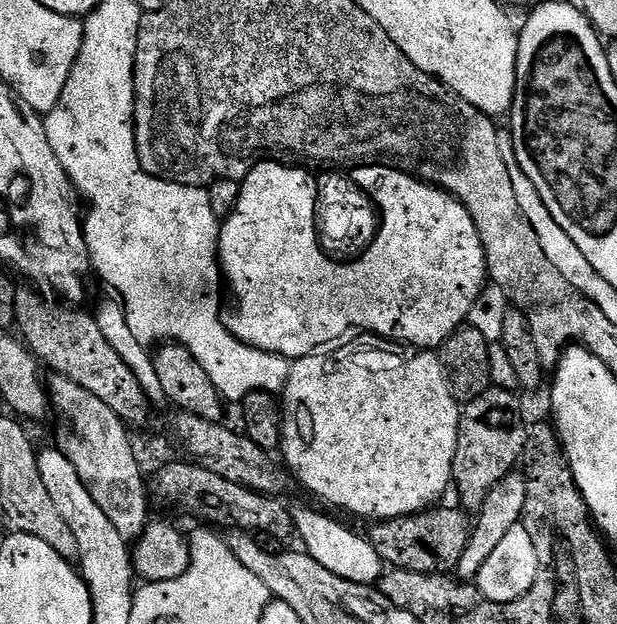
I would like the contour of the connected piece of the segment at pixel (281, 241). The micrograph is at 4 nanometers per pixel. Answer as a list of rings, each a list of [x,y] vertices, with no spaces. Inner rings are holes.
[[[266,158],[266,159],[265,159],[265,160],[264,160],[264,161],[263,161],[263,162],[261,162],[261,164],[256,164],[256,165],[255,165],[255,166],[253,166],[253,168],[252,168],[252,169],[251,169],[251,170],[250,170],[250,174],[246,174],[246,178],[245,178],[245,179],[244,179],[244,180],[242,180],[242,181],[240,181],[240,193],[239,193],[239,194],[238,194],[238,206],[234,206],[234,214],[230,214],[230,215],[229,215],[229,216],[228,216],[228,219],[227,219],[227,220],[225,220],[225,221],[223,221],[223,224],[222,224],[222,227],[221,227],[221,229],[220,229],[220,251],[219,251],[219,253],[218,253],[218,260],[219,260],[219,263],[220,263],[220,264],[221,264],[221,265],[222,265],[222,272],[223,272],[223,275],[224,275],[224,276],[225,276],[225,277],[226,277],[226,280],[229,280],[229,282],[230,282],[230,283],[232,283],[232,296],[233,296],[233,298],[234,298],[234,299],[236,299],[236,301],[234,301],[234,302],[233,302],[233,304],[232,304],[232,309],[230,309],[230,310],[229,310],[229,312],[228,312],[228,309],[227,309],[227,311],[225,311],[225,312],[224,312],[224,313],[223,313],[223,316],[222,316],[222,319],[223,319],[223,322],[224,322],[224,325],[225,325],[225,326],[227,326],[227,328],[228,328],[228,329],[229,329],[229,330],[230,330],[230,334],[234,334],[234,338],[238,338],[238,339],[239,339],[239,340],[241,340],[241,341],[242,341],[242,342],[246,342],[246,343],[247,343],[247,344],[249,344],[249,346],[250,346],[250,347],[251,347],[251,348],[254,348],[254,349],[256,349],[256,351],[257,351],[257,352],[273,352],[273,354],[275,354],[275,356],[287,356],[287,357],[288,357],[288,359],[289,359],[289,361],[292,361],[292,362],[295,362],[295,361],[297,361],[297,360],[300,360],[300,359],[302,359],[302,357],[304,357],[304,356],[310,356],[310,355],[313,355],[313,354],[316,354],[316,353],[319,353],[319,352],[320,352],[320,351],[321,351],[321,350],[324,350],[324,349],[327,349],[327,348],[328,348],[328,347],[329,347],[329,346],[332,346],[332,345],[328,345],[328,346],[327,346],[327,344],[332,344],[332,343],[334,343],[334,342],[335,342],[335,340],[340,340],[340,339],[342,339],[342,338],[343,338],[343,336],[344,336],[344,335],[346,335],[346,334],[347,334],[347,332],[348,332],[348,331],[350,331],[350,330],[351,330],[351,328],[365,328],[365,330],[366,330],[366,331],[368,331],[368,332],[377,332],[377,334],[378,334],[378,335],[380,335],[380,336],[385,336],[385,338],[386,338],[386,339],[388,339],[388,340],[401,340],[401,342],[402,342],[402,343],[404,343],[404,344],[413,344],[413,346],[414,346],[414,347],[413,347],[413,349],[416,349],[416,350],[436,350],[436,349],[439,349],[439,347],[440,347],[440,345],[442,345],[442,344],[444,344],[444,343],[445,343],[445,342],[447,342],[447,341],[448,341],[448,340],[449,340],[449,338],[451,338],[451,336],[452,336],[452,335],[454,335],[454,333],[456,333],[456,332],[457,332],[457,331],[458,331],[458,330],[459,330],[459,329],[460,329],[460,328],[461,328],[461,326],[462,326],[462,325],[463,325],[463,324],[464,324],[464,323],[465,323],[465,321],[467,321],[467,320],[464,320],[464,319],[466,319],[466,318],[467,318],[467,316],[468,316],[468,315],[470,315],[470,314],[471,314],[471,312],[472,312],[472,307],[474,307],[474,306],[475,306],[475,304],[476,304],[476,299],[478,299],[478,298],[479,298],[479,296],[480,296],[480,291],[482,291],[482,290],[483,290],[483,288],[484,288],[484,283],[485,283],[485,284],[486,284],[486,285],[487,285],[487,284],[488,284],[488,283],[489,283],[489,280],[490,280],[490,277],[489,277],[489,275],[488,275],[488,255],[487,255],[487,254],[485,254],[485,252],[484,252],[484,246],[483,246],[483,244],[482,244],[482,238],[481,238],[481,237],[480,237],[480,235],[479,235],[479,234],[478,234],[478,230],[477,230],[477,229],[476,229],[476,227],[475,227],[475,226],[474,226],[474,218],[473,218],[473,217],[472,217],[472,215],[470,215],[470,213],[469,213],[469,212],[468,212],[468,211],[467,211],[467,210],[466,210],[466,206],[465,206],[465,205],[464,205],[464,204],[462,204],[462,203],[460,203],[460,201],[459,201],[459,200],[457,200],[457,199],[456,199],[456,197],[455,197],[455,196],[452,196],[452,195],[451,195],[451,194],[450,194],[450,193],[449,193],[449,192],[445,192],[445,191],[444,191],[444,189],[443,189],[443,188],[437,188],[437,187],[436,187],[436,185],[435,185],[435,184],[430,184],[430,183],[427,183],[427,182],[425,182],[425,181],[422,181],[422,180],[417,180],[417,179],[416,179],[416,177],[414,177],[414,176],[409,176],[409,175],[408,175],[408,173],[406,173],[406,172],[400,172],[400,171],[399,171],[399,170],[398,170],[398,169],[396,169],[396,168],[383,168],[383,167],[382,167],[382,166],[376,166],[376,167],[372,167],[372,168],[370,168],[370,169],[362,169],[362,170],[361,170],[361,171],[360,171],[360,176],[361,176],[361,177],[362,177],[362,178],[363,178],[363,179],[364,179],[364,181],[365,181],[365,182],[366,182],[366,187],[368,187],[368,189],[369,189],[369,190],[370,190],[370,191],[372,191],[372,192],[373,192],[373,194],[375,194],[375,196],[376,196],[376,200],[380,200],[380,204],[384,204],[384,212],[388,212],[388,224],[384,224],[384,236],[380,236],[380,244],[376,244],[376,248],[372,248],[372,256],[368,256],[368,260],[364,260],[364,264],[356,264],[356,268],[336,268],[336,264],[328,264],[328,260],[324,260],[324,256],[320,256],[320,248],[316,248],[316,236],[312,236],[312,180],[308,180],[308,176],[304,176],[304,167],[303,167],[303,166],[297,166],[297,167],[296,167],[296,169],[295,169],[295,170],[293,170],[293,172],[284,172],[284,162],[281,162],[281,161],[280,161],[280,160],[279,160],[279,159],[269,159],[269,158]]]

